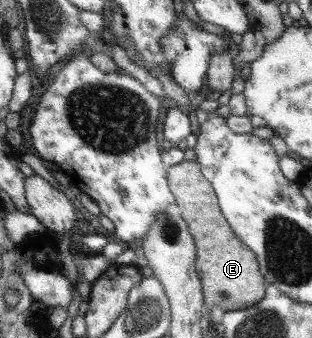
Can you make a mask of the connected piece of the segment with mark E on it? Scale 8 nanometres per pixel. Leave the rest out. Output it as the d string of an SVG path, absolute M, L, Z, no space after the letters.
M182 161L169 170L169 183L182 220L189 224L197 245L196 268L205 286L206 308L210 311L244 310L253 307L265 297L268 281L262 275L257 256L238 239L232 225L221 211L220 201L214 195L212 184L201 172L197 161Z

